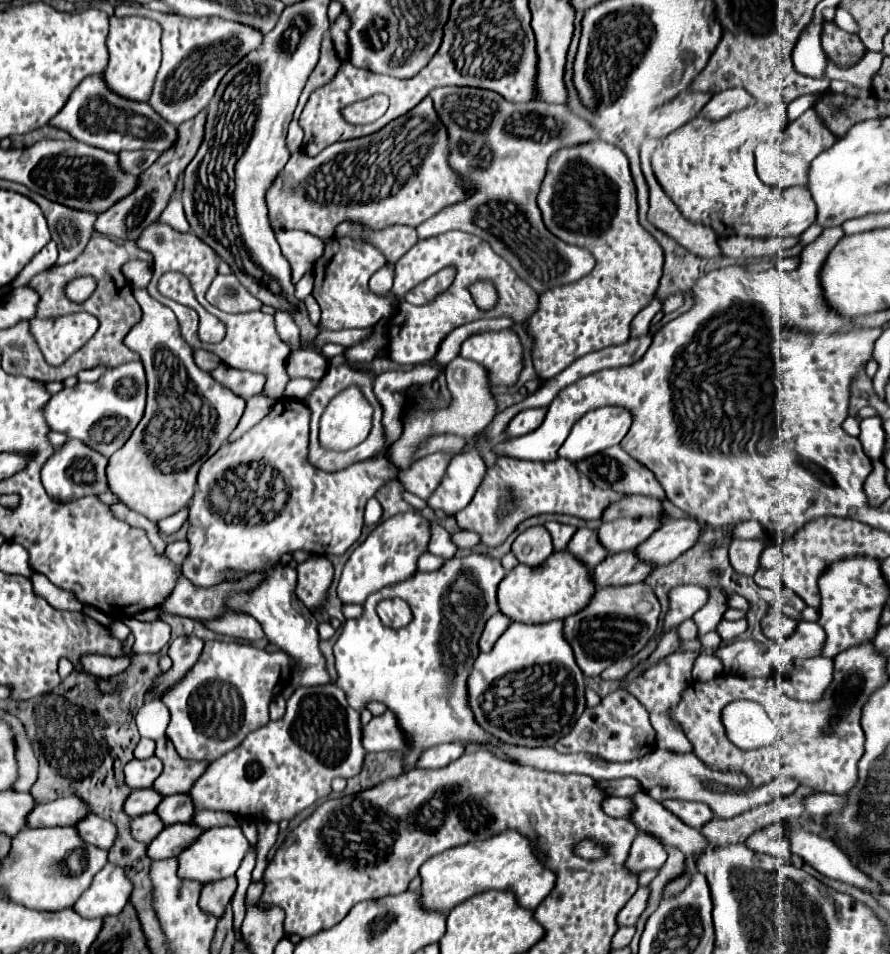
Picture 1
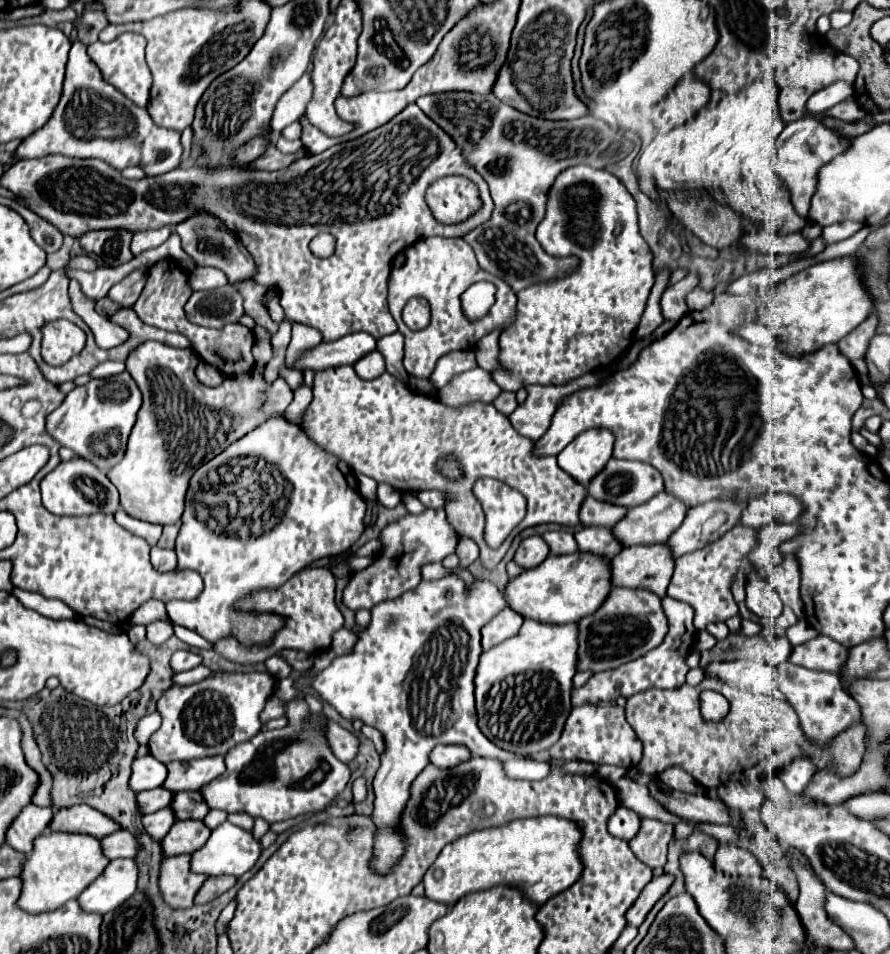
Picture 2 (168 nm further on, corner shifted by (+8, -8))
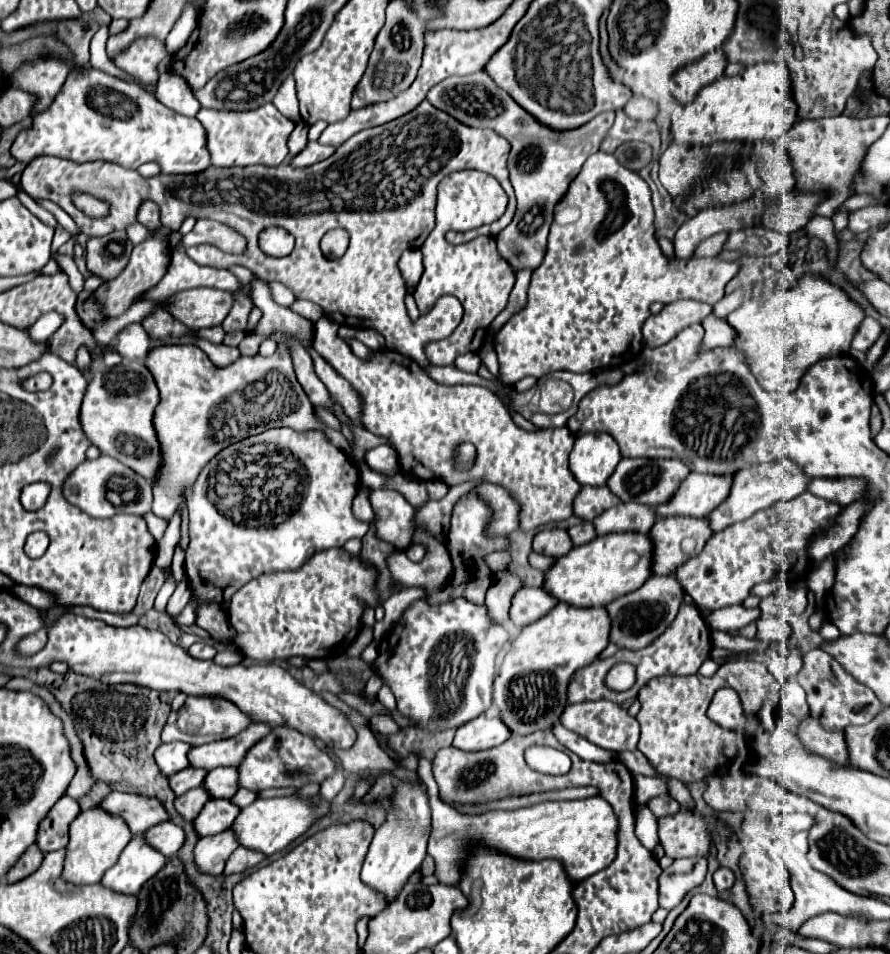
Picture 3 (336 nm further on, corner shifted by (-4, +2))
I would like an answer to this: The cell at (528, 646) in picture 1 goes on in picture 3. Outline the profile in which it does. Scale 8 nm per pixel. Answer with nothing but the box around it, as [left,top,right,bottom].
[492,602,610,736]

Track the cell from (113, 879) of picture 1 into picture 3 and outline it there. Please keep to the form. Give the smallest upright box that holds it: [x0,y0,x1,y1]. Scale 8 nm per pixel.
[100,836,166,896]

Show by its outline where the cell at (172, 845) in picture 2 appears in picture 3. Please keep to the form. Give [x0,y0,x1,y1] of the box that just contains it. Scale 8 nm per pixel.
[194,800,238,836]

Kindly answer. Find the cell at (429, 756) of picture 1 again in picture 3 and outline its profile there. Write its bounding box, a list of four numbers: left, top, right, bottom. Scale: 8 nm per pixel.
[452,714,510,752]

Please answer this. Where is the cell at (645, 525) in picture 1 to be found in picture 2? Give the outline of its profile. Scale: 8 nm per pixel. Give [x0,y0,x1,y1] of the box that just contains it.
[612,490,686,546]

